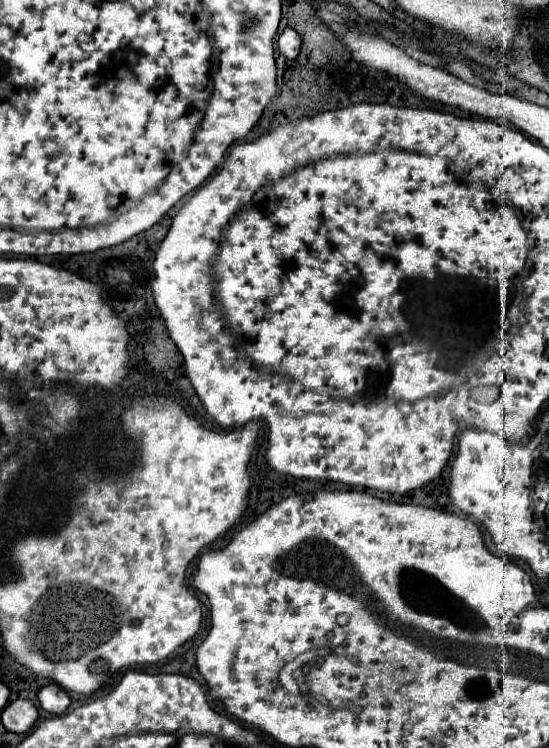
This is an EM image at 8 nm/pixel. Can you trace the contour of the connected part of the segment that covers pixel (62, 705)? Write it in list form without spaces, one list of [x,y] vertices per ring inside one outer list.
[[[51,683],[51,685],[47,685],[47,687],[43,687],[39,691],[39,701],[41,701],[41,707],[45,711],[49,711],[51,715],[65,713],[65,709],[71,703],[69,701],[69,695],[59,685],[55,685],[55,683]]]

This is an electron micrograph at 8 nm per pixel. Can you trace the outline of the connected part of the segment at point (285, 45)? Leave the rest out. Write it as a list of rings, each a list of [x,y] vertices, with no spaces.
[[[287,27],[287,29],[279,35],[279,39],[277,39],[277,47],[279,47],[279,51],[281,51],[287,59],[295,59],[295,57],[299,55],[301,37],[297,35],[295,29]]]

